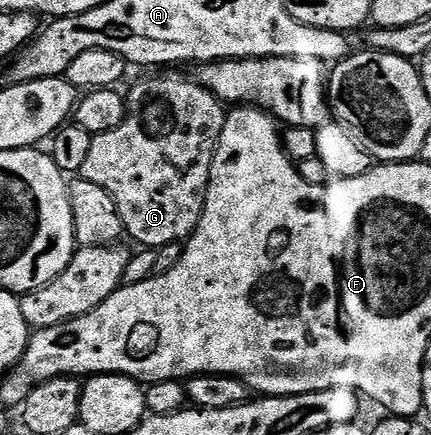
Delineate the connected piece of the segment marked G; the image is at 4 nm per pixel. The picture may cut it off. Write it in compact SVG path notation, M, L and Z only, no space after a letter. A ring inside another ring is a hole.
M161 71L158 77L145 77L130 93L127 93L127 112L125 122L119 127L115 127L106 133L96 134L95 143L91 147L91 151L87 155L87 163L83 163L80 176L91 183L99 183L99 187L103 187L103 191L107 191L107 195L111 195L111 199L117 208L117 214L121 216L121 223L126 234L129 233L141 245L150 245L153 251L163 248L165 244L175 244L184 242L192 237L197 224L201 218L201 212L205 206L205 196L207 195L207 187L209 186L209 176L211 175L211 163L215 155L215 147L219 143L219 135L223 131L223 123L225 122L226 106L211 91L203 88L195 79L189 81L185 77L180 77L177 71Z

